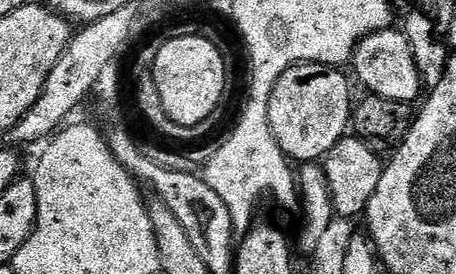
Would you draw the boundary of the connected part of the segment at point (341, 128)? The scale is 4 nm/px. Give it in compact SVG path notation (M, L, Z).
M308 62L288 67L276 79L268 99L268 123L276 143L291 162L317 162L347 136L352 125L351 78L342 72L332 65Z

